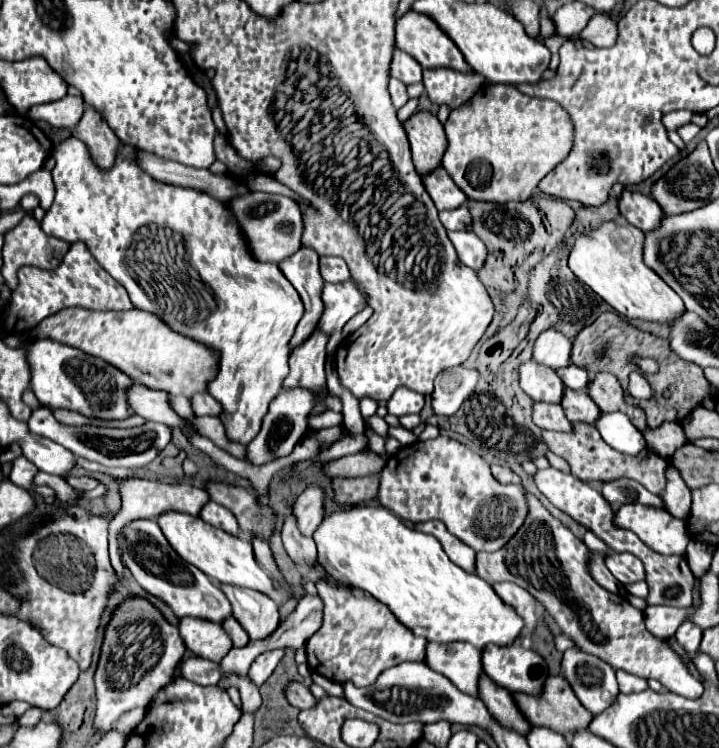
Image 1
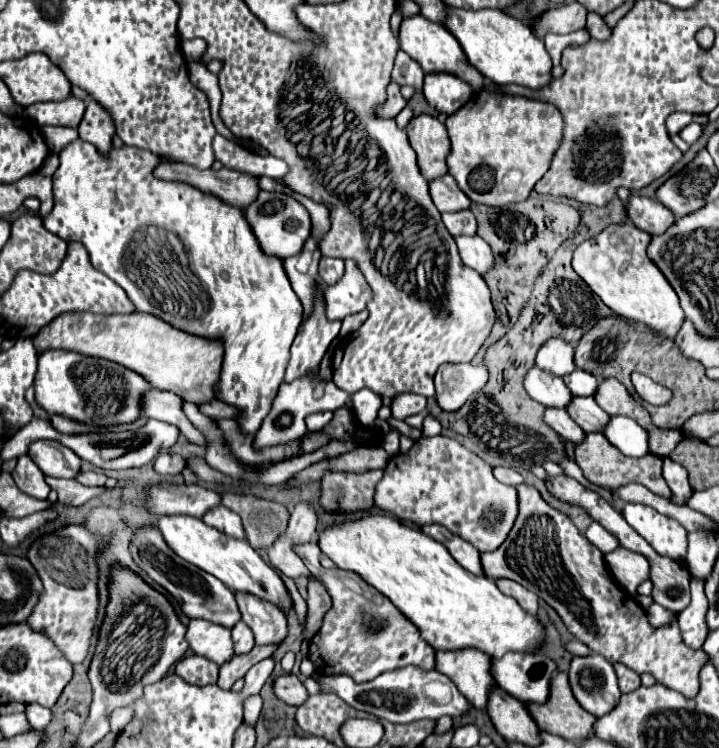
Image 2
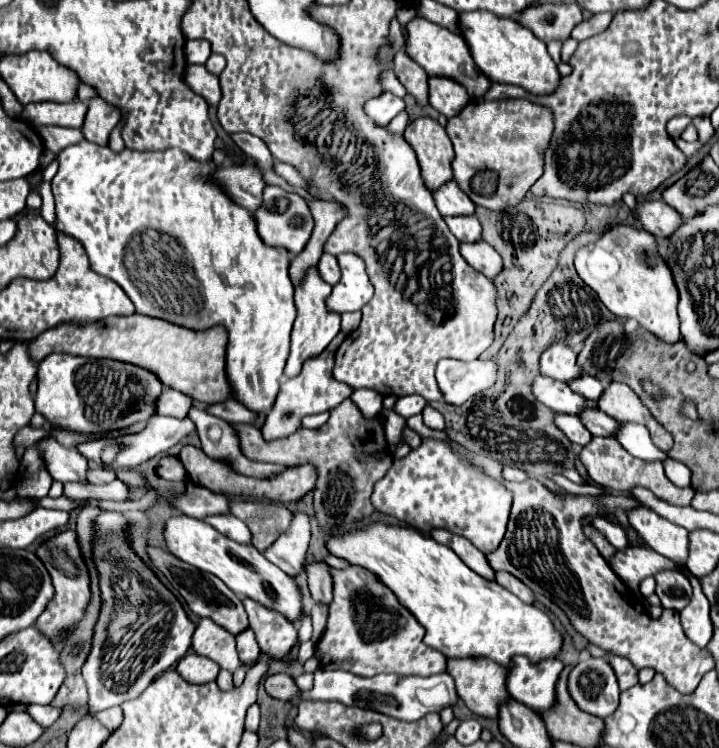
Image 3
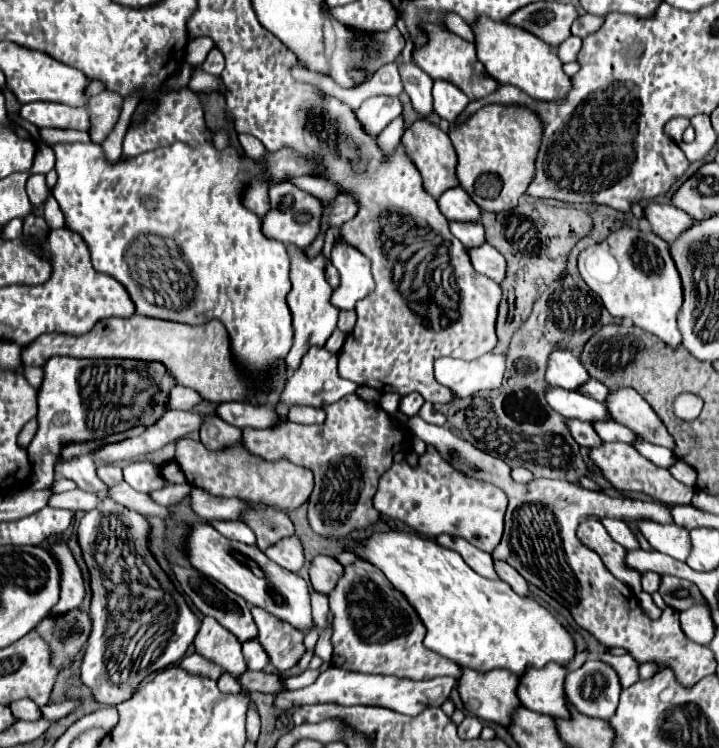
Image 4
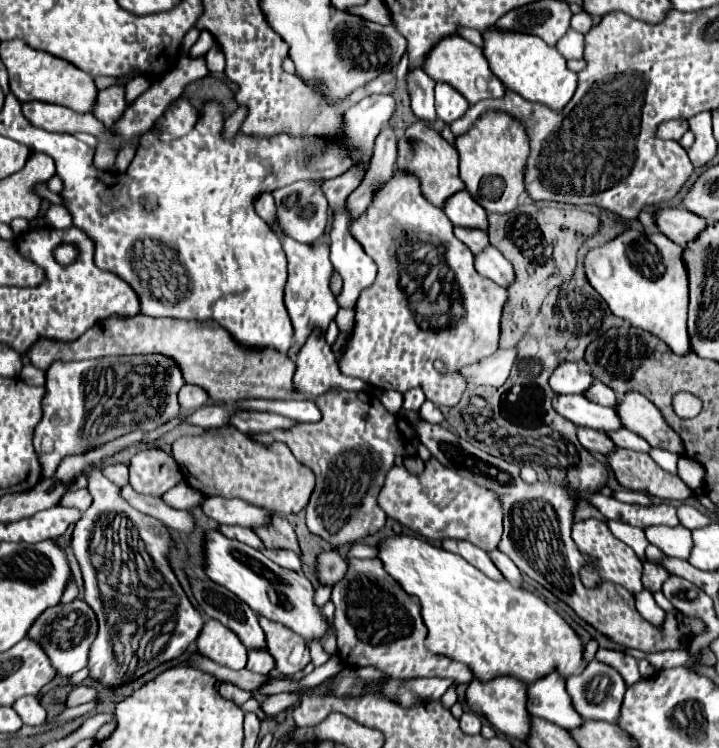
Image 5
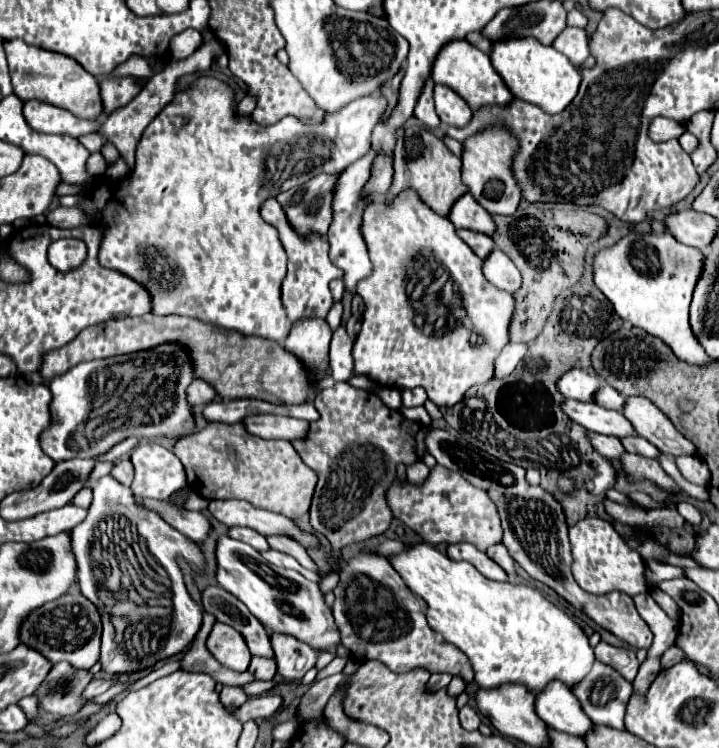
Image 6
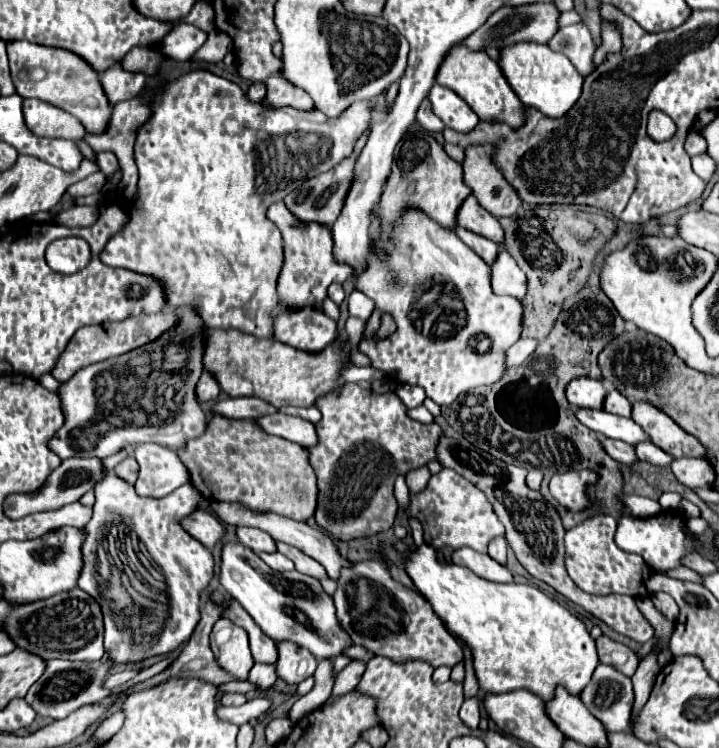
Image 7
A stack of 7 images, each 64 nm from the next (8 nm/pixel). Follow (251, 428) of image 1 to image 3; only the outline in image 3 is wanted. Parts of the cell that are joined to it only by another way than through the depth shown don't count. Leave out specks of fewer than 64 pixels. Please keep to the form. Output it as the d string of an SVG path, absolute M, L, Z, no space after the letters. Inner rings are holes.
M82 140L78 144L72 144L68 148L64 148L58 154L60 160L60 168L58 174L52 178L52 194L56 200L56 224L54 228L62 234L68 234L76 240L82 242L82 246L86 248L86 254L90 258L90 266L94 272L112 278L118 286L122 286L122 290L128 294L128 298L134 302L136 312L138 314L146 314L146 316L154 316L154 318L162 318L168 320L172 324L190 328L190 330L208 330L212 326L224 326L228 330L228 348L226 348L226 374L228 374L228 382L230 382L230 390L232 390L232 398L238 400L240 404L244 404L248 410L256 412L256 414L266 414L278 394L280 388L280 378L284 374L284 364L288 360L288 352L290 352L290 334L292 334L292 324L296 320L296 304L294 304L294 286L290 282L288 276L288 262L290 262L290 254L286 250L280 248L270 248L264 246L264 242L260 242L260 236L256 234L256 222L252 218L252 212L236 206L216 184L210 184L206 180L206 174L216 172L212 166L212 162L206 162L204 166L200 166L198 162L192 162L192 158L180 154L180 150L164 150L137 152L125 148L120 153L114 153L104 146L92 144L88 140ZM156 230L160 234L168 234L172 236L178 244L180 244L180 252L182 254L170 254L166 240L162 238L142 238L146 232Z

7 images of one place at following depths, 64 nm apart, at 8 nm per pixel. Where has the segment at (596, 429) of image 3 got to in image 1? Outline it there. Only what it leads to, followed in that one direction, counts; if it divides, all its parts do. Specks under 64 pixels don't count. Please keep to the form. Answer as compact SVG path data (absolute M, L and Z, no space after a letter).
M564 386L564 396L560 406L564 408L564 414L570 422L588 422L594 424L594 420L600 414L600 408L588 398L586 390L572 390Z

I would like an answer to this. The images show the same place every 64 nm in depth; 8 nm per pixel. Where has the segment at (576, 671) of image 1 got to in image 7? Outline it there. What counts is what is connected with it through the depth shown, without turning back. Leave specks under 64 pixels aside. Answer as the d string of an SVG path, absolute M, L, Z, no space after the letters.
M598 664L592 680L580 692L580 700L598 718L606 730L624 732L628 730L628 720L634 704L632 680L612 666Z

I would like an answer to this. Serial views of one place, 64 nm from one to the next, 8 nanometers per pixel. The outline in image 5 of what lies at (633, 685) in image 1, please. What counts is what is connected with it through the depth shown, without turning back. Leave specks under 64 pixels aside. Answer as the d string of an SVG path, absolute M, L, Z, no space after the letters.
M598 650L596 652L596 660L612 666L614 670L620 672L620 676L624 678L624 682L630 686L634 682L638 682L642 676L638 672L638 660L630 654L624 654L624 652L614 652L614 650Z

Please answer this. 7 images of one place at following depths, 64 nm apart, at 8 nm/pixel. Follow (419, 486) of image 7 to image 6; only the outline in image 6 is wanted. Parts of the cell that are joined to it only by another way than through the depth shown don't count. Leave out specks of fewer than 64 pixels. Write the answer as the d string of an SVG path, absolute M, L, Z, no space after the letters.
M422 460L406 467L406 477L413 484L422 484L426 480L428 472L430 470L428 470L428 466Z

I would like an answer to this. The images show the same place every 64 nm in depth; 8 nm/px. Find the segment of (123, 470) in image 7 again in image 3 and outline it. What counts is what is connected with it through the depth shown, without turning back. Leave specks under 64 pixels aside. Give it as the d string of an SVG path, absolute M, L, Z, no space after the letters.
M96 468L96 470L90 470L86 480L90 484L106 484L106 482L112 482L114 480L114 470L110 468Z

